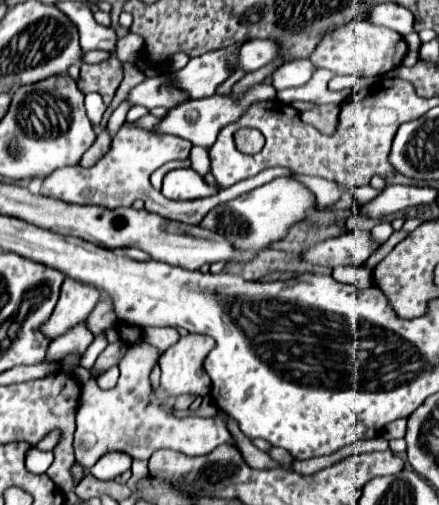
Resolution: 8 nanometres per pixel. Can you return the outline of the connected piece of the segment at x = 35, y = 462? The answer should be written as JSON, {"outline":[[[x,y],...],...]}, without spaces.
{"outline":[[[31,448],[27,454],[27,470],[33,474],[45,474],[47,468],[53,464],[53,452],[41,452]]]}

